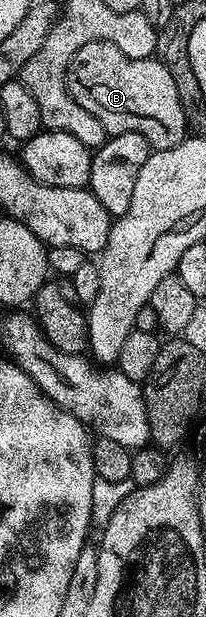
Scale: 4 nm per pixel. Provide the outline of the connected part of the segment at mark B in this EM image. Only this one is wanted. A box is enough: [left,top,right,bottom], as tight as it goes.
[67,41,188,151]

